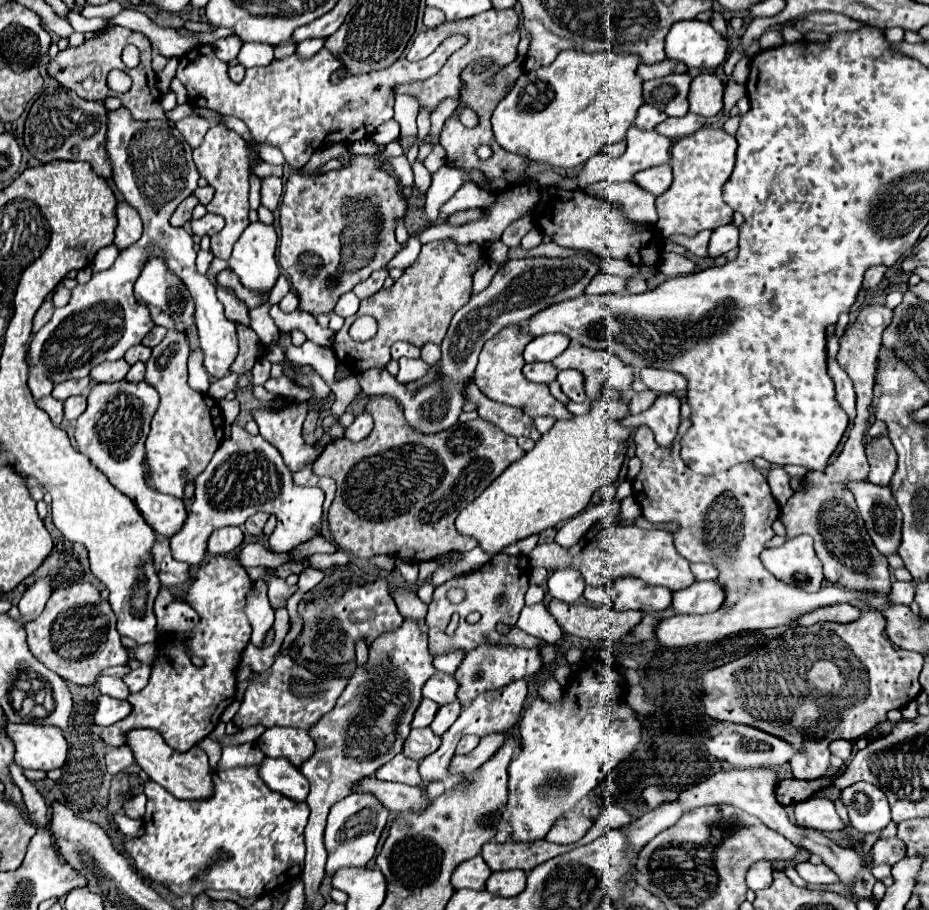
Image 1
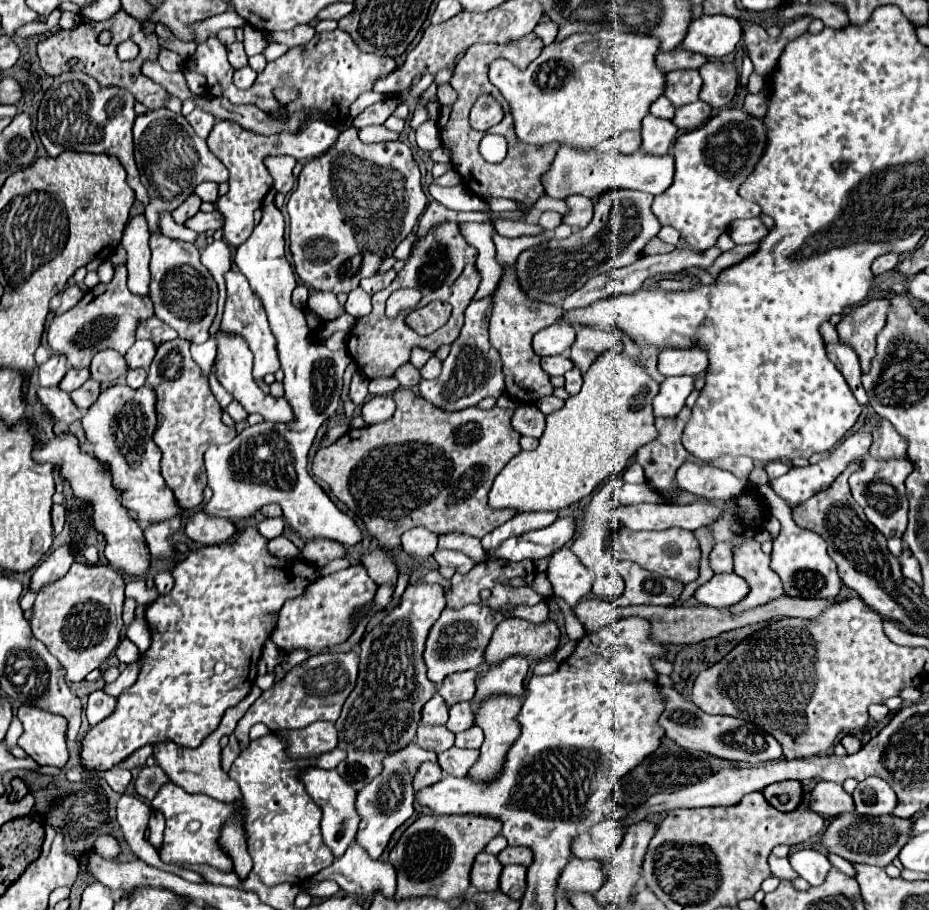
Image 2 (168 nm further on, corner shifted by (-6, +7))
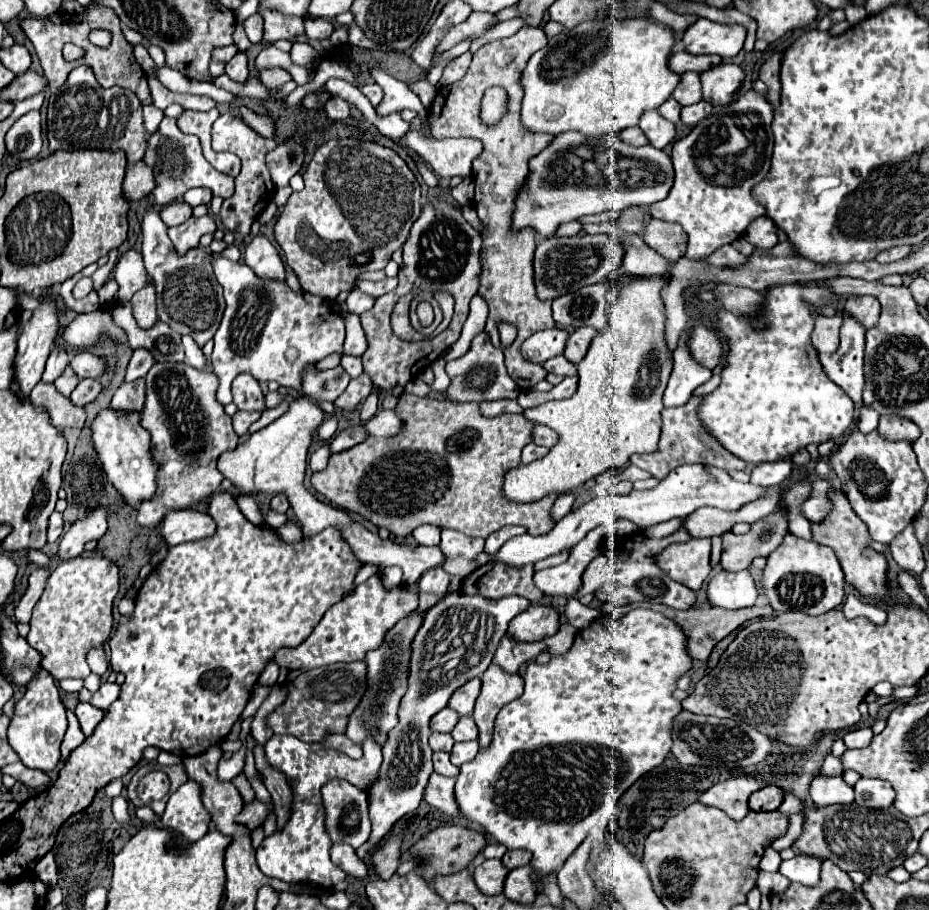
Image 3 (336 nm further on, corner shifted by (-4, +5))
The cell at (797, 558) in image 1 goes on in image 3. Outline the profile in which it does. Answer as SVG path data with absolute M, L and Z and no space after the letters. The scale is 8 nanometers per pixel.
M791 533L783 539L781 547L767 557L761 587L777 613L801 611L805 615L821 615L823 611L837 609L845 599L845 579L835 553L829 547L799 539Z

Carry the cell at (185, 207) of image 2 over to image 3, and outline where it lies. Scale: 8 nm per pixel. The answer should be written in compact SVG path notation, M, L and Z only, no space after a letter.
M173 201L173 203L169 203L169 205L165 205L163 209L161 209L161 219L163 219L163 223L167 225L167 227L173 227L173 225L181 225L181 223L185 223L189 217L191 217L191 207L187 205L187 203L183 203L183 201Z

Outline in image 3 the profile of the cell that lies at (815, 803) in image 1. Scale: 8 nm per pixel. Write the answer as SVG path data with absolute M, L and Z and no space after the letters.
M817 775L811 781L811 799L817 807L823 805L849 805L855 801L853 787L849 787L843 777Z

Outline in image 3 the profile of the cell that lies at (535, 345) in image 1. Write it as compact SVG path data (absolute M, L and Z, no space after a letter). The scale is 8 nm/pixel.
M547 329L547 331L537 331L529 339L523 341L521 353L527 361L531 363L545 363L551 357L557 357L565 349L569 333L565 329Z

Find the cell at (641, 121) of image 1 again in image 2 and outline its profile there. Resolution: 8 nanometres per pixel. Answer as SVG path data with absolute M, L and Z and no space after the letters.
M661 95L661 97L651 105L649 113L655 115L655 117L659 117L659 119L671 119L671 117L675 115L675 107L671 105L671 101L669 101L665 95Z

